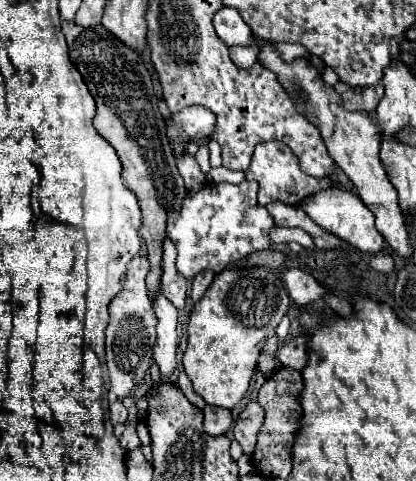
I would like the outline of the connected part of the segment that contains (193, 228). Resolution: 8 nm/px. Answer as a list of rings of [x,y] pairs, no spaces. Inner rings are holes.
[[[243,181],[239,185],[231,183],[207,183],[203,189],[197,193],[189,193],[183,199],[183,205],[179,211],[171,213],[167,221],[167,235],[177,247],[177,269],[185,279],[193,279],[197,273],[211,269],[213,273],[221,273],[229,263],[239,261],[255,251],[265,251],[271,249],[269,241],[269,231],[275,227],[271,221],[271,215],[263,205],[257,203],[257,185],[255,181]]]

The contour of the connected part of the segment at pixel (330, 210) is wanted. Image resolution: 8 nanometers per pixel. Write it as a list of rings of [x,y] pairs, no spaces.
[[[335,187],[335,205],[333,205],[331,193],[321,191],[321,193],[315,193],[307,199],[303,199],[301,207],[321,229],[337,235],[339,239],[347,241],[355,249],[359,249],[363,253],[379,253],[383,249],[383,237],[379,237],[379,231],[375,229],[375,215],[367,209],[367,205],[357,195]]]

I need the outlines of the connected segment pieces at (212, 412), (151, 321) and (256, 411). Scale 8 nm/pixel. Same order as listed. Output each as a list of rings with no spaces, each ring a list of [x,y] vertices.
[[[207,405],[203,409],[205,413],[205,421],[203,421],[203,427],[209,435],[223,435],[229,431],[231,423],[233,423],[233,417],[231,417],[231,411],[229,409],[223,409],[223,407],[211,407]]]
[[[135,257],[127,265],[127,277],[123,291],[111,301],[109,325],[107,325],[107,369],[111,379],[111,393],[117,399],[127,397],[135,387],[143,383],[151,363],[153,363],[153,343],[155,343],[155,317],[151,311],[151,299],[145,287],[145,275],[149,273],[149,261],[145,257]]]
[[[253,401],[243,409],[243,413],[237,417],[235,427],[233,427],[233,435],[241,443],[243,453],[247,455],[253,453],[261,425],[263,425],[263,409],[259,407],[257,401]]]

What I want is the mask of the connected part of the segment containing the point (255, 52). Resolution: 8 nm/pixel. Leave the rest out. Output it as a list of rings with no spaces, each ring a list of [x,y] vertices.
[[[237,45],[237,47],[229,47],[229,55],[233,59],[235,65],[239,67],[251,67],[253,63],[257,63],[257,57],[259,57],[259,49],[253,47],[253,45]]]

